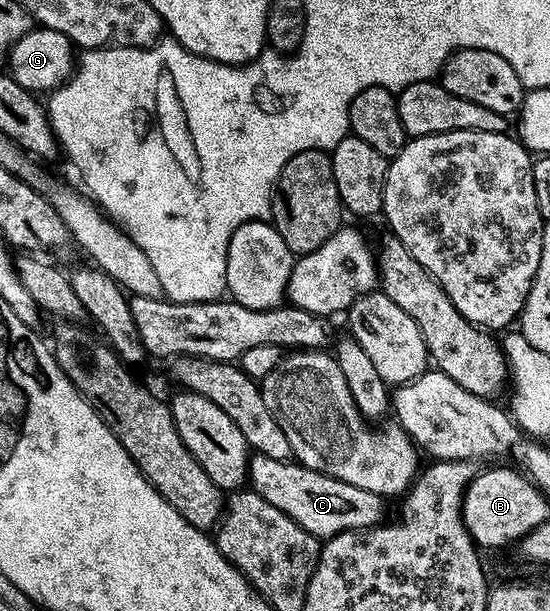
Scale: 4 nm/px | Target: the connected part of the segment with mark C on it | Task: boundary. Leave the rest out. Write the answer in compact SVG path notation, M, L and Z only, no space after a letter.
M254 455L248 461L248 485L259 493L265 501L272 503L295 525L311 538L335 537L353 529L369 529L381 522L384 498L379 493L364 491L364 487L352 487L327 473L307 469L293 460L277 461L271 457Z

